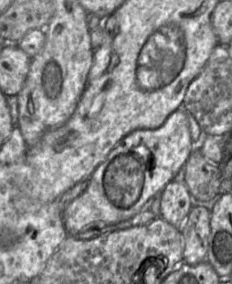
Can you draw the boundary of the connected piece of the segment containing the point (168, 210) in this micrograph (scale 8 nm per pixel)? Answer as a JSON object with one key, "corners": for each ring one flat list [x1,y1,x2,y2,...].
{"corners":[[174,179,161,191,160,198,161,210,157,217,181,229,195,203,187,185,181,179]]}

